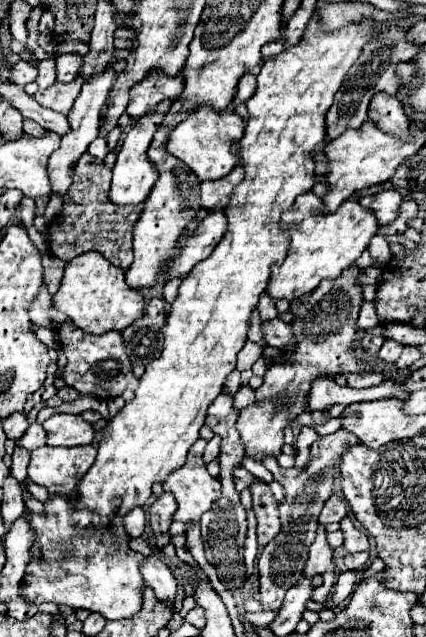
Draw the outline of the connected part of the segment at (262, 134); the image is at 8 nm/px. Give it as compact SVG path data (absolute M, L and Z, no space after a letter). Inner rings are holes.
M314 16L314 24L308 28L308 32L304 34L304 38L292 46L290 50L284 50L280 52L278 56L274 58L268 58L264 64L262 64L262 70L258 74L258 86L256 86L256 92L252 98L246 100L246 108L248 108L248 122L246 122L246 130L244 130L244 136L234 144L232 152L236 152L240 156L240 166L244 168L244 180L234 188L232 196L230 196L230 202L226 206L226 218L228 218L228 226L226 226L226 232L222 236L222 240L218 242L218 246L214 248L214 252L198 262L198 266L194 266L194 270L190 272L188 278L182 280L180 284L180 290L178 290L178 296L176 300L172 302L172 310L170 310L170 316L166 320L166 324L162 326L162 334L164 334L164 350L162 350L162 356L160 360L154 360L146 366L146 372L144 376L140 378L140 386L136 388L134 392L134 400L128 402L114 418L108 420L108 424L104 426L102 430L102 438L98 442L98 456L96 456L96 462L94 466L88 470L88 474L82 478L82 482L78 482L78 490L76 490L76 502L70 502L70 498L58 498L58 494L50 494L48 500L44 502L44 512L42 514L34 514L34 512L28 512L26 514L26 520L30 524L30 530L34 532L34 544L30 548L32 552L32 560L26 568L26 576L24 576L24 590L22 590L22 598L30 604L42 604L42 602L54 602L58 606L70 606L74 610L78 608L84 608L84 610L90 610L90 612L98 612L102 614L106 620L120 620L120 618L130 618L134 616L140 606L142 606L142 590L144 590L144 580L142 580L142 574L140 574L140 562L144 560L142 554L138 552L132 552L130 546L128 546L128 532L124 530L124 522L122 518L136 506L146 506L146 500L152 496L152 486L156 482L164 482L174 470L182 468L184 462L186 462L186 454L190 450L190 446L200 438L200 428L204 426L204 420L206 420L206 410L208 406L216 400L216 396L220 394L222 386L224 386L224 380L226 376L236 368L236 354L242 350L242 346L246 344L248 340L248 328L250 328L250 316L258 304L258 298L260 294L266 290L268 286L268 280L270 280L270 274L272 274L272 266L274 264L282 264L286 252L288 252L288 234L280 234L280 216L284 210L294 210L294 200L298 194L304 194L304 192L310 192L312 186L316 184L314 182L314 160L312 160L312 150L324 142L326 138L326 126L324 126L324 118L326 118L326 112L328 108L332 106L334 102L334 94L338 92L338 88L342 86L344 82L344 76L348 72L348 68L358 60L360 52L362 52L362 46L374 38L376 32L374 32L374 22L372 20L364 20L360 24L348 24L340 30L332 30L332 32L324 32L318 16Z

